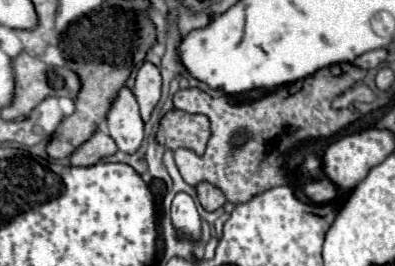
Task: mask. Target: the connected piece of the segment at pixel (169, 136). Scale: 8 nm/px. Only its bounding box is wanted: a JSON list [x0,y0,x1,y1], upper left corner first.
[157,109,211,155]

